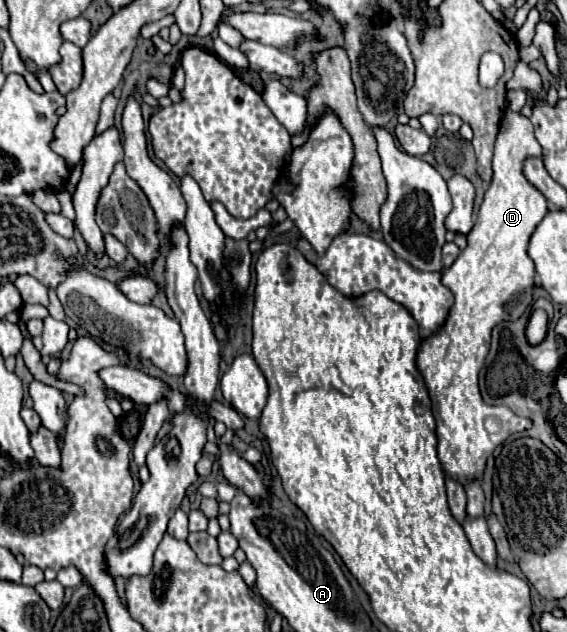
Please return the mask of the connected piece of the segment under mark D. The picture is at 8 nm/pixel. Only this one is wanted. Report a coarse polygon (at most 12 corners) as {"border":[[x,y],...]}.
{"border":[[507,110],[455,302],[417,352],[445,476],[467,486],[531,420],[489,406],[491,330],[533,302],[527,242],[547,214],[541,154]]}

